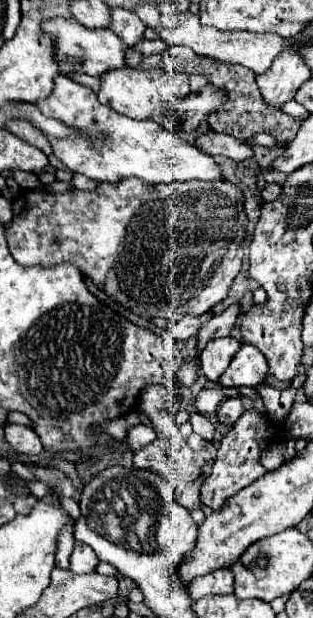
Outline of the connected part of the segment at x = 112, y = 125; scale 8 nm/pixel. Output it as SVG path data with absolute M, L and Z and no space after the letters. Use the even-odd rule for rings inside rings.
M59 75L55 81L53 93L45 101L37 101L37 107L47 117L57 117L65 121L67 125L73 125L85 137L97 139L97 143L91 147L87 139L53 139L49 137L49 143L53 147L53 153L73 171L83 173L89 179L95 179L99 183L109 181L117 183L121 179L139 179L143 183L175 183L175 181L217 181L225 179L221 165L213 161L211 155L203 153L201 149L185 143L179 139L173 131L165 129L157 121L137 121L125 115L119 115L117 111L101 105L93 91L87 87L71 81L65 75Z

